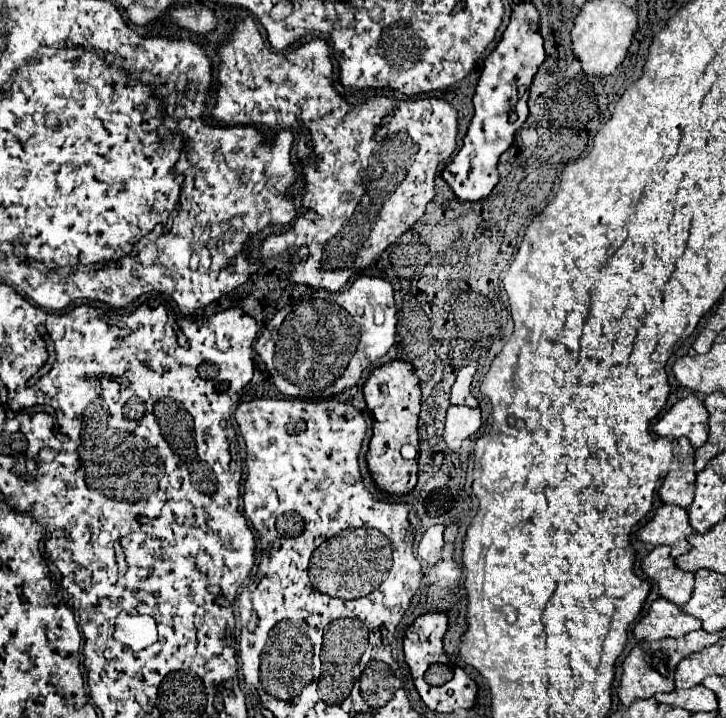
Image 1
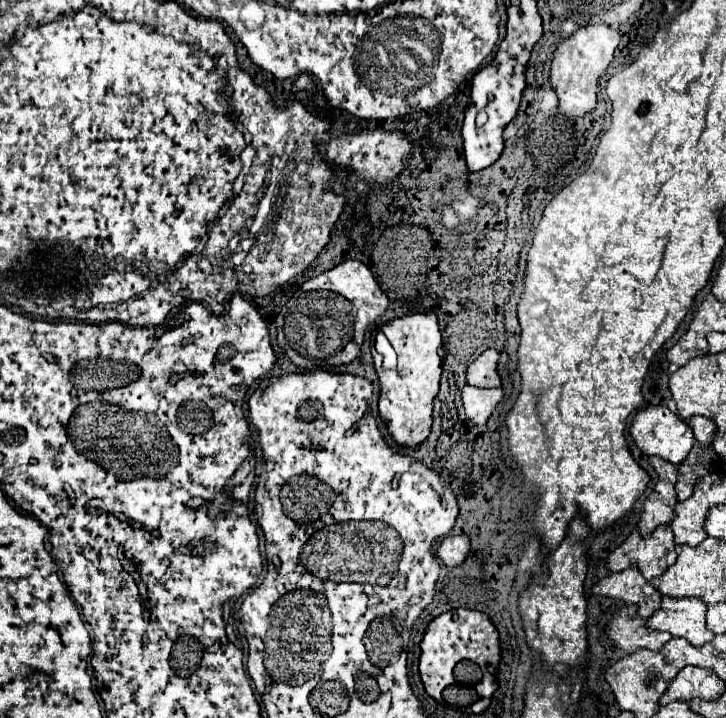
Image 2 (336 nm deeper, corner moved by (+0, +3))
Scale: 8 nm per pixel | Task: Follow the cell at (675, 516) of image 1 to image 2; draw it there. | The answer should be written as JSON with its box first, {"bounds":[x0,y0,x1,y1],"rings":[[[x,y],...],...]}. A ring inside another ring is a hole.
{"bounds":[606,526,676,580],"rings":[[[670,526],[656,528],[650,538],[642,538],[640,532],[632,532],[606,560],[610,572],[622,572],[628,566],[638,566],[646,580],[664,574],[676,562],[676,544]]]}

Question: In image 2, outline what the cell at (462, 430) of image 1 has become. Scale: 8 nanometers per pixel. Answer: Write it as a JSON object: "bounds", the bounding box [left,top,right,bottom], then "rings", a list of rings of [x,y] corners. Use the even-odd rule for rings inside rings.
{"bounds":[462,386,504,426],"rings":[[[464,386],[462,390],[462,402],[464,402],[466,414],[476,426],[486,426],[488,418],[492,416],[494,408],[502,398],[504,398],[504,388]]]}

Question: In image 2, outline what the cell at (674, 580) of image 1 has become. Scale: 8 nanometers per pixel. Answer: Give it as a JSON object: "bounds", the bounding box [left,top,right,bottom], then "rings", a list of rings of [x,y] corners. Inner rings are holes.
{"bounds":[592,566,662,618],"rings":[[[630,566],[620,574],[606,576],[592,588],[592,594],[634,604],[638,606],[638,614],[642,618],[650,618],[660,608],[662,600],[662,594],[646,582],[646,578],[636,570],[636,566]]]}

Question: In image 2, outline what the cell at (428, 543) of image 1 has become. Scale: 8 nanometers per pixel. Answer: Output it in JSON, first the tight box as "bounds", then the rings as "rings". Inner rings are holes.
{"bounds":[436,534,470,568],"rings":[[[466,534],[460,536],[446,536],[440,546],[436,548],[436,556],[442,564],[454,568],[460,566],[470,552],[470,538]]]}

